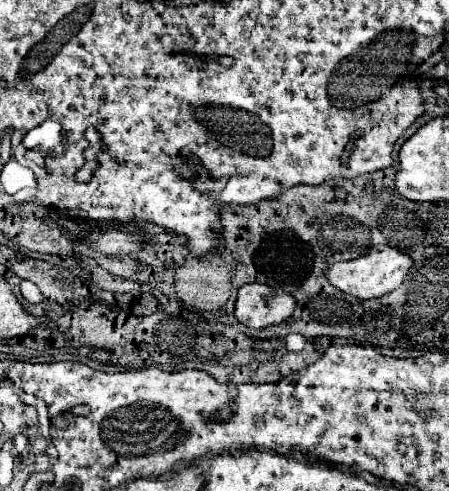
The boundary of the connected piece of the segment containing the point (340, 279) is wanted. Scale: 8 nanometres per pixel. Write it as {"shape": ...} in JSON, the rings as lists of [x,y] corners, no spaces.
{"shape":[[[379,244],[379,246],[373,246],[369,250],[369,254],[365,254],[365,256],[359,256],[349,262],[337,262],[335,266],[331,266],[327,270],[327,278],[339,290],[367,300],[367,298],[377,298],[377,296],[383,296],[383,294],[395,290],[403,282],[403,278],[407,276],[411,266],[413,266],[411,256],[403,254],[401,250],[397,250],[393,246]]]}

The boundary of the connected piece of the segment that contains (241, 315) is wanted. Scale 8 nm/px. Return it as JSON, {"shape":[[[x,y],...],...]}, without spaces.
{"shape":[[[251,282],[239,288],[235,318],[255,330],[287,320],[295,310],[295,300],[281,288]]]}

